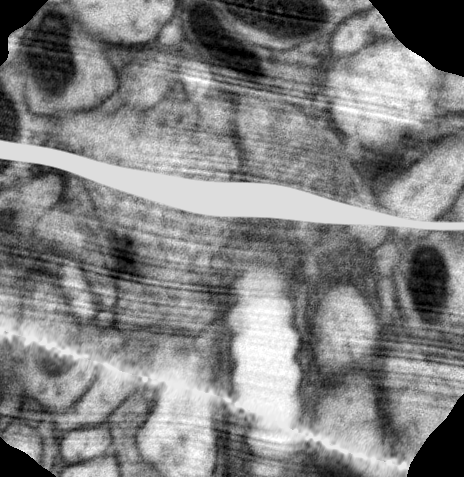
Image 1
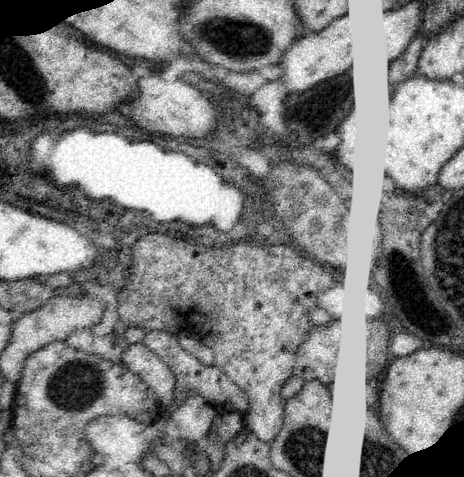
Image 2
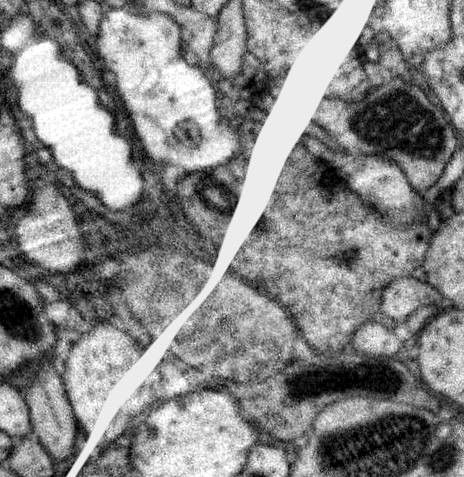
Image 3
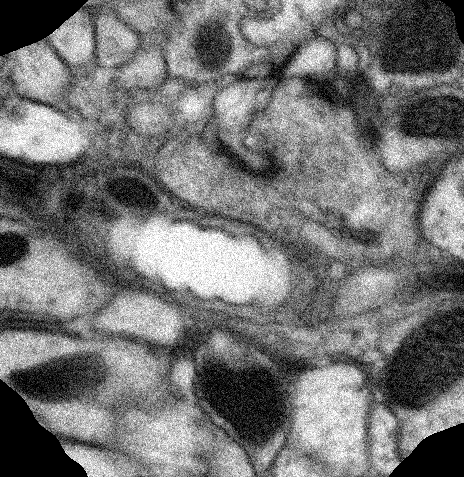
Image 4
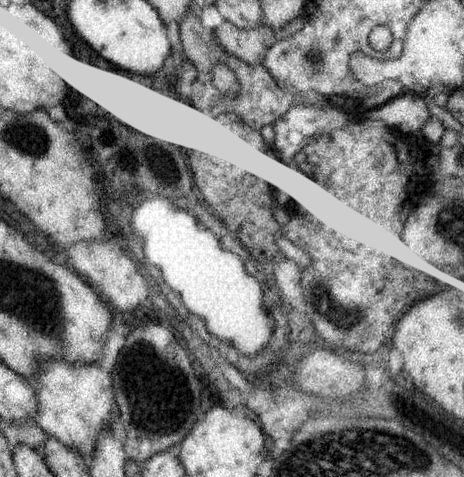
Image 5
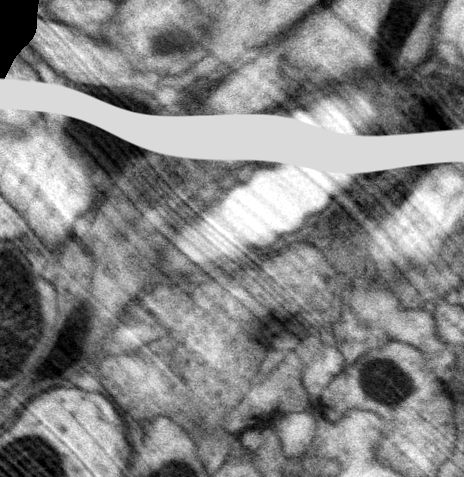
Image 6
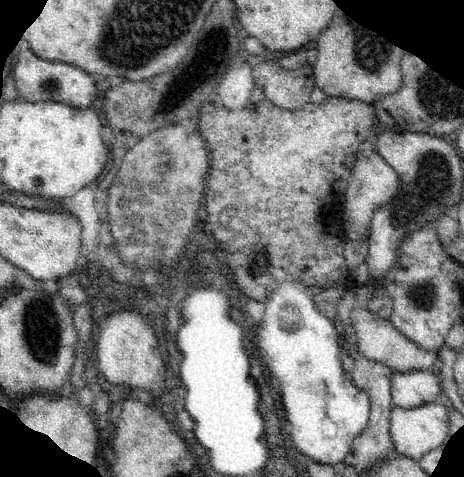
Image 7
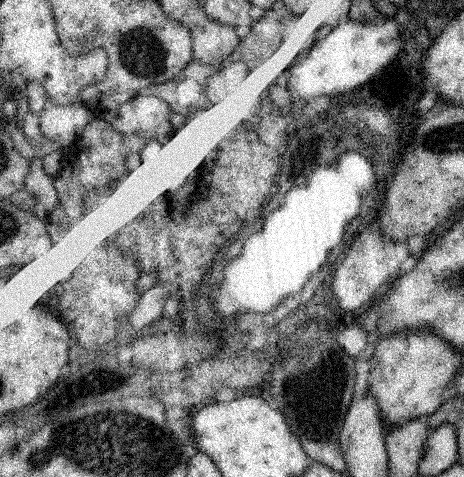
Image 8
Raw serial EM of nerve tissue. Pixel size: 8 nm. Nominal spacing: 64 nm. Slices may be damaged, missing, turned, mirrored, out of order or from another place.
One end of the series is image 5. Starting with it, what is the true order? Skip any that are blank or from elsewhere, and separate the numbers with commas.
5, 4, 8, 6, 2, 1, 7, 3

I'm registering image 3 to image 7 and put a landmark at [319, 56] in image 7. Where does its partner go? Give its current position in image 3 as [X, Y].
[447, 294]

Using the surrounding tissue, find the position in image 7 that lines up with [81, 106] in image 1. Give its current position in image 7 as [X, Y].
[352, 93]

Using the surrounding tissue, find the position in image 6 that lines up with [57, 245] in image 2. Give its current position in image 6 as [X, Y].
[383, 241]

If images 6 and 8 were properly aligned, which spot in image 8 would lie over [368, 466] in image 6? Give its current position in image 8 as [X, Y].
[50, 46]

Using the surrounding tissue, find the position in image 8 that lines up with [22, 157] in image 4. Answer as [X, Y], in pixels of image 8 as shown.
[379, 70]

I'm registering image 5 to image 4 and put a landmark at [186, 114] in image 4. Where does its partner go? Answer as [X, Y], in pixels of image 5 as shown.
[261, 102]

